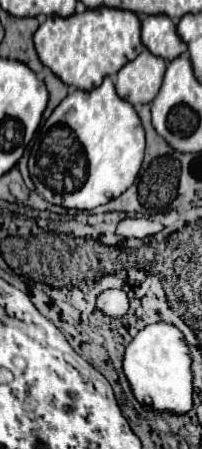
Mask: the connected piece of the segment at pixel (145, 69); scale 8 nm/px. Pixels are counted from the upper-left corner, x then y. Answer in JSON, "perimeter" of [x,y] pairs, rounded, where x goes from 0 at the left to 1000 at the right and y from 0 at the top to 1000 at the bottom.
{"perimeter":[[[713,109],[663,136],[624,140],[584,158],[574,203],[604,220],[644,225],[653,234],[743,229],[802,189],[812,163],[822,136]]]}

